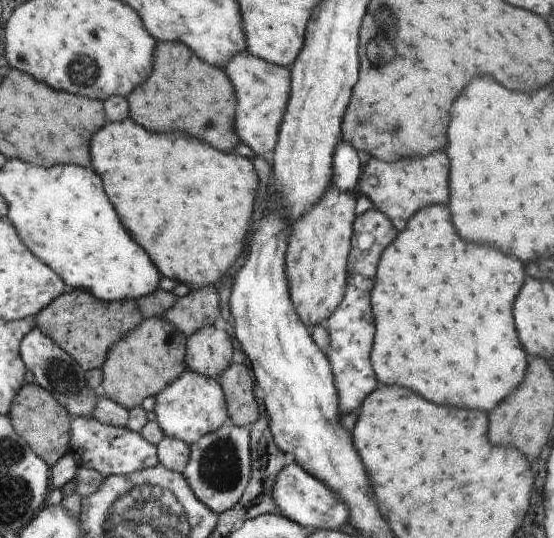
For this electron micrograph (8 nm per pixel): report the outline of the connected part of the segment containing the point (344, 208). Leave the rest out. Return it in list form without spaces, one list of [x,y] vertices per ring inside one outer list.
[[[331,185],[324,198],[307,215],[291,226],[287,255],[288,287],[298,317],[309,329],[324,325],[343,301],[347,287],[348,255],[354,239],[352,225],[356,217],[356,200],[353,193],[342,192],[338,187]]]

